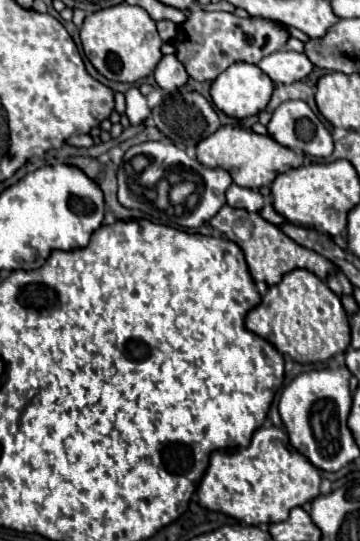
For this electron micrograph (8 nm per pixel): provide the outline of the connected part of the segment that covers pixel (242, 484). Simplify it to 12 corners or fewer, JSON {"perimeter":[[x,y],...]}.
{"perimeter":[[278,427],[214,451],[202,507],[286,521],[320,495],[318,469]]}

